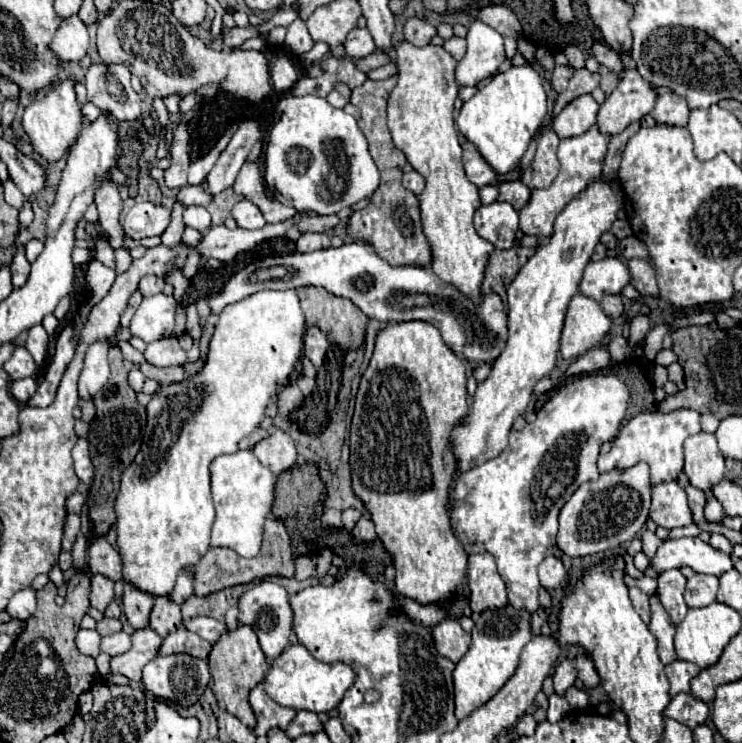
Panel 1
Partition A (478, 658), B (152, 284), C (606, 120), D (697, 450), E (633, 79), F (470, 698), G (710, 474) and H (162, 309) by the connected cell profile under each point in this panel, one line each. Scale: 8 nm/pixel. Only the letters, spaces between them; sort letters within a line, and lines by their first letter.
A F
B
C E
D G
H

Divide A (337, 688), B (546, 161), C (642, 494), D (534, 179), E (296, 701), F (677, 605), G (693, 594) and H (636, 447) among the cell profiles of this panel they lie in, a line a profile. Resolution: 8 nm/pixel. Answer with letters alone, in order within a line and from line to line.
A E
B D
C
F
G
H

